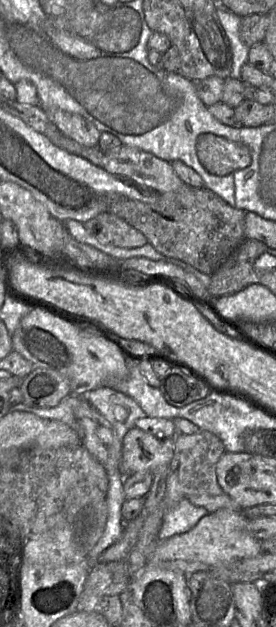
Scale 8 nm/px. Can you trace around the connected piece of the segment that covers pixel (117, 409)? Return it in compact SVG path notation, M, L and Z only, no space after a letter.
M99 387L82 396L111 423L122 456L126 433L136 426L137 420L146 417L146 413L132 397L117 388Z

